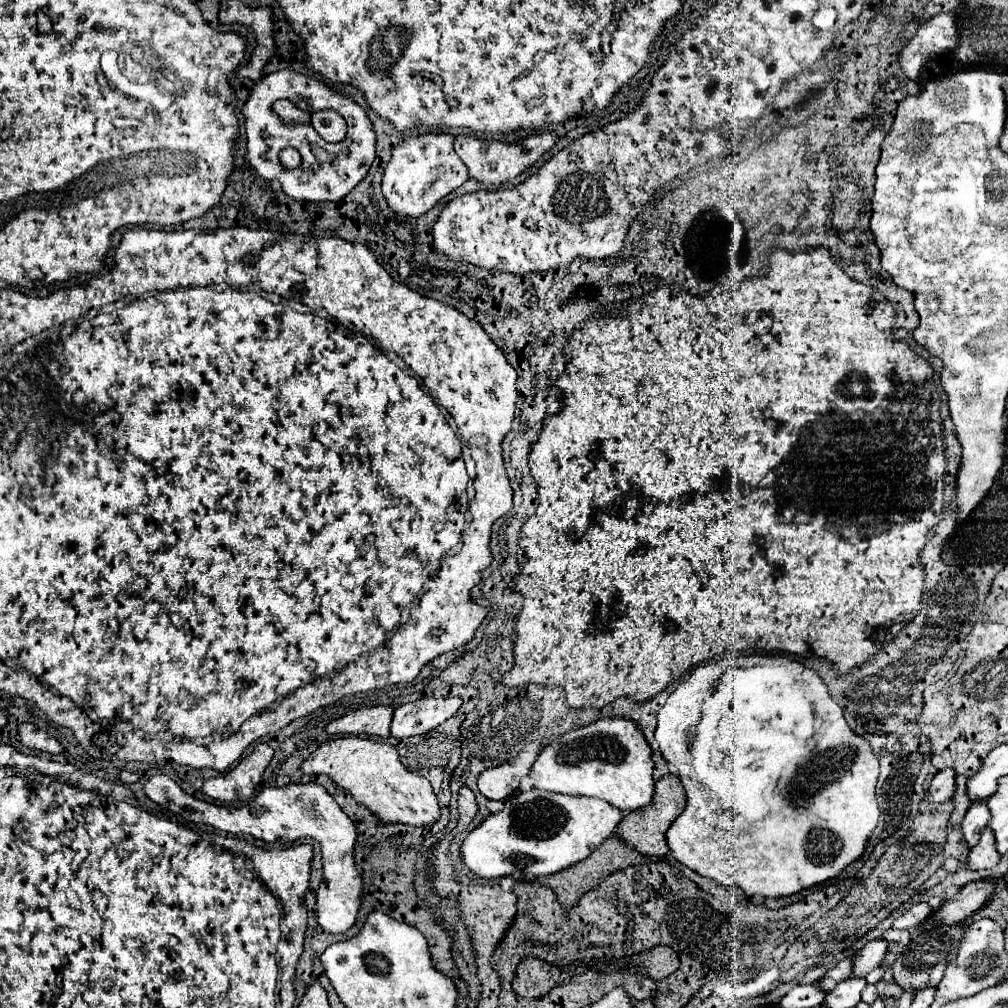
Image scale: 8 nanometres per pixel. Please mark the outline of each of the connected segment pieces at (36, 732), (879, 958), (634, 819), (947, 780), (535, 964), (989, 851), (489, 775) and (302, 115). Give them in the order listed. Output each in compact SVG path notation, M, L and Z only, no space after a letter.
M21 724L19 736L21 736L23 746L27 746L27 748L37 748L37 750L43 750L49 754L61 754L63 752L63 746L53 736L49 736L45 730L41 730L33 724Z
M871 940L867 942L853 958L853 972L855 976L865 976L867 972L871 972L875 966L879 966L885 958L889 950L889 942L887 940Z
M673 774L663 776L657 784L655 784L655 796L651 800L649 806L641 808L641 810L633 810L631 814L625 816L625 820L617 826L617 836L629 844L631 848L635 848L637 852L645 854L645 856L655 856L655 858L665 858L669 848L665 842L665 832L671 826L671 822L683 812L685 808L685 790L681 786L681 780Z
M943 768L935 774L929 786L929 796L933 802L945 802L955 794L955 770Z
M527 956L521 960L521 964L517 964L517 972L513 978L513 990L515 994L523 998L541 998L555 984L559 984L565 974L567 974L565 968Z
M989 826L981 832L981 840L977 842L977 846L971 848L967 864L971 870L981 870L981 868L993 868L999 862L1001 854L997 852L995 844L993 844L993 832L989 832Z
M531 742L523 748L523 752L517 758L481 772L477 782L481 794L489 800L505 800L513 796L519 788L521 778L529 774L529 768L535 762L541 748L543 748L543 742Z
M277 100L273 104L273 112L285 122L285 124L303 124L309 120L309 114L301 108L297 108L293 102L289 100Z

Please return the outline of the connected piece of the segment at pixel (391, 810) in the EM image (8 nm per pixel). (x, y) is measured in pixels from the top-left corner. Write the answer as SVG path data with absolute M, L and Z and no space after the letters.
M359 736L327 740L301 764L301 772L309 776L327 774L337 786L345 788L353 800L357 800L385 824L425 826L439 818L437 796L433 794L429 780L409 772L401 764L397 748L385 742L375 742L371 738Z

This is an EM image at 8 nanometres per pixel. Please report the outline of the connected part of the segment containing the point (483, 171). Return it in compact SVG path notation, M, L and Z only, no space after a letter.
M551 132L533 134L519 144L479 140L479 138L473 138L473 136L457 136L455 138L455 152L459 154L459 158L469 168L469 178L473 178L473 180L477 180L485 186L501 186L501 184L511 182L513 178L517 178L521 172L525 172L533 164L537 164L539 158L555 146L555 142L557 142L557 136L551 134Z

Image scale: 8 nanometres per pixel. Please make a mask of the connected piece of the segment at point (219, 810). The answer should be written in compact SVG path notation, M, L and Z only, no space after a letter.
M165 774L151 776L143 784L143 790L147 798L183 816L187 822L209 824L227 834L253 836L265 842L275 842L279 838L285 842L295 842L299 838L317 840L323 852L323 866L329 866L329 874L323 874L323 884L317 890L317 922L325 932L331 934L341 934L355 924L361 900L361 876L357 874L353 862L357 830L349 816L339 808L339 804L321 784L309 782L309 784L289 784L285 788L263 788L261 794L253 799L253 804L241 808L217 806L213 802L197 800L183 792L177 783Z

